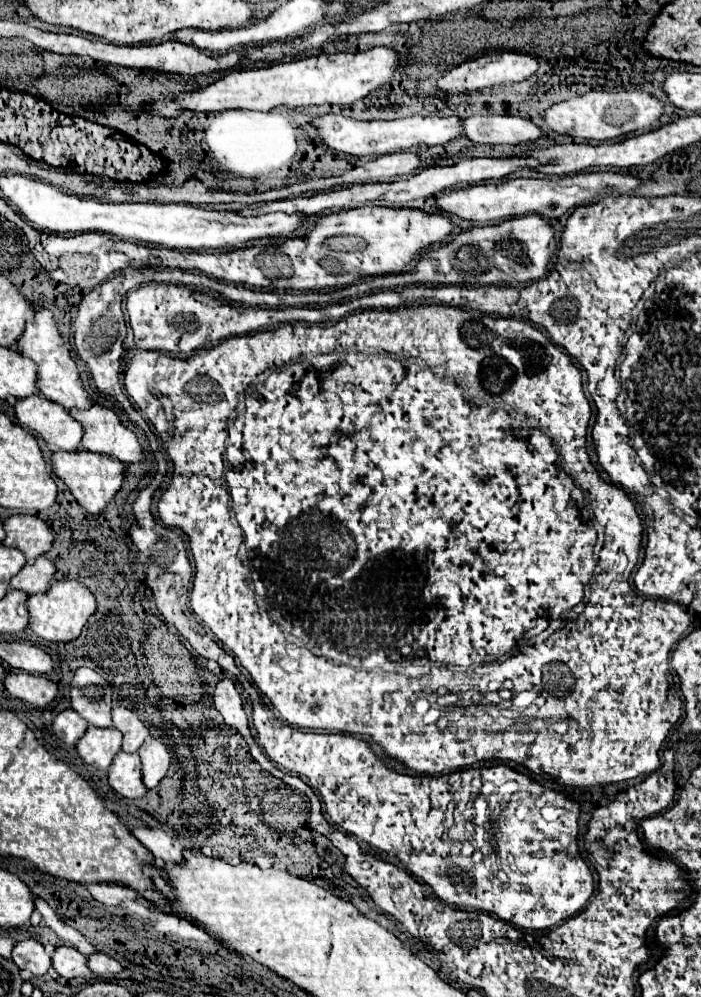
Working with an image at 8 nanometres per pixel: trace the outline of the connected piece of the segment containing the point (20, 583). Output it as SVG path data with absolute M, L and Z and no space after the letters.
M38 557L32 565L24 565L22 571L12 577L10 587L20 589L28 595L44 593L50 581L54 579L54 573L56 573L56 567L46 557Z

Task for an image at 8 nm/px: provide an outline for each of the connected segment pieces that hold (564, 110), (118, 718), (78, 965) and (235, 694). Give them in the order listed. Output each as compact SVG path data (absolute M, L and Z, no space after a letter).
M590 91L586 95L572 97L568 101L550 107L544 113L544 119L548 127L554 129L556 133L564 133L580 139L606 141L606 139L618 139L624 135L640 133L652 127L662 113L664 113L664 103L646 91L622 91L622 93Z
M114 707L112 721L114 727L124 735L124 743L122 743L124 753L136 753L140 745L146 741L146 737L150 735L148 727L126 707Z
M70 945L56 947L56 951L52 955L52 967L64 979L92 977L92 973L86 967L86 957L78 949L74 949Z
M230 679L218 681L213 694L214 707L224 717L224 723L238 729L240 733L248 727L248 718L243 701L235 684Z

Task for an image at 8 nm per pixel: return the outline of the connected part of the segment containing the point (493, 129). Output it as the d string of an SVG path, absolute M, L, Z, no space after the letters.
M474 115L464 119L466 137L476 143L524 143L544 139L546 133L530 119L512 115Z

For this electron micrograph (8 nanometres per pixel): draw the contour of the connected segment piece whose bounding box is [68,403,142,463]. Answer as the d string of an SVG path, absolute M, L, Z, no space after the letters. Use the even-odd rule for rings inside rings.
M92 403L90 409L68 411L84 429L80 447L96 453L106 453L122 463L136 463L142 459L142 449L132 431L128 431L112 409Z

